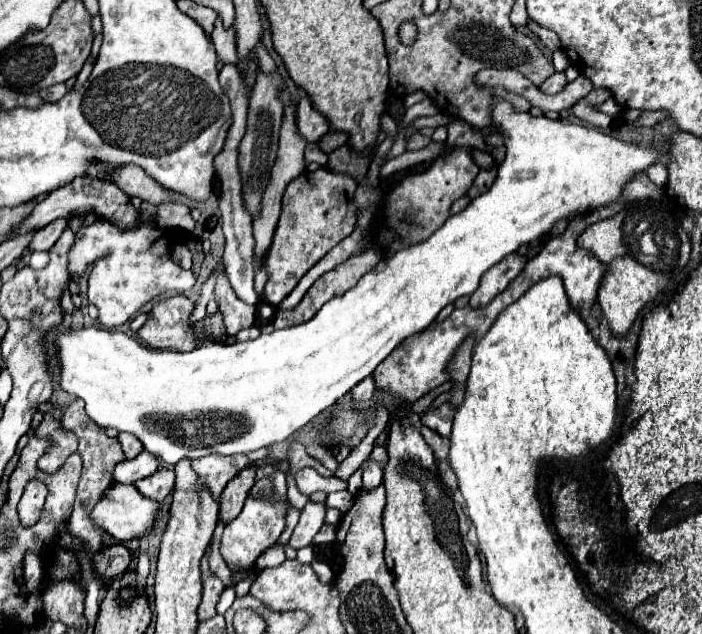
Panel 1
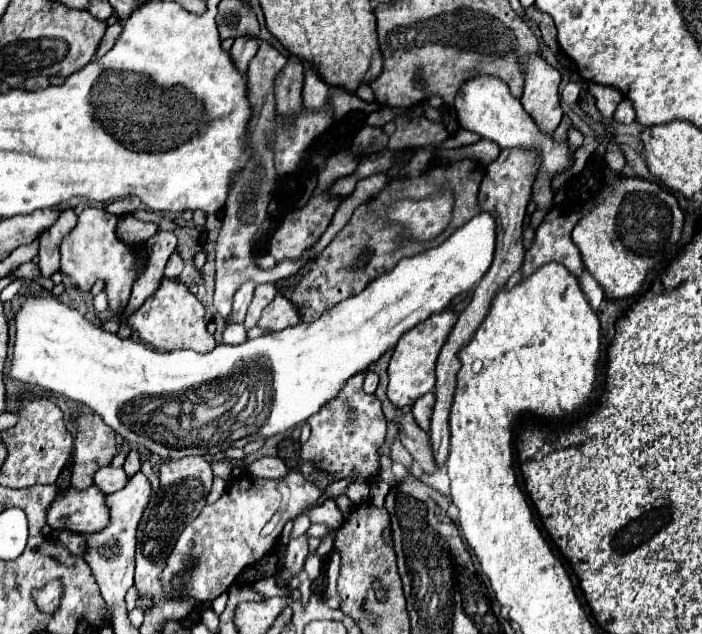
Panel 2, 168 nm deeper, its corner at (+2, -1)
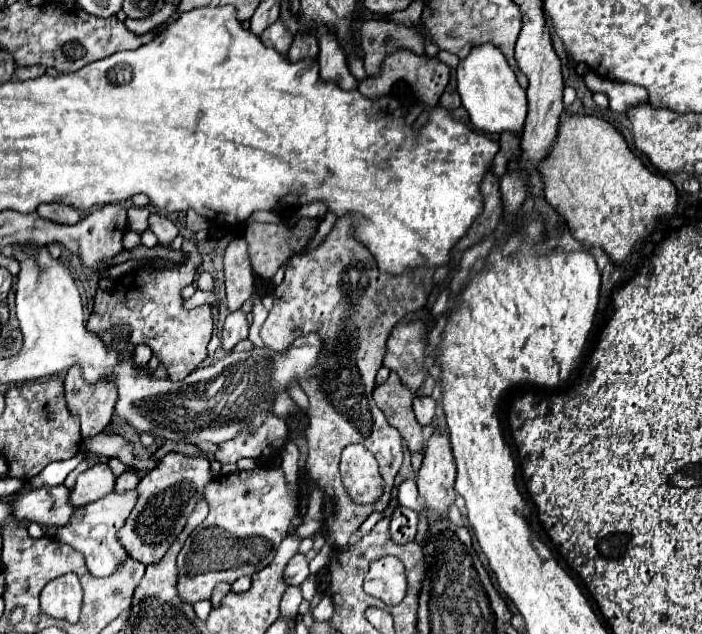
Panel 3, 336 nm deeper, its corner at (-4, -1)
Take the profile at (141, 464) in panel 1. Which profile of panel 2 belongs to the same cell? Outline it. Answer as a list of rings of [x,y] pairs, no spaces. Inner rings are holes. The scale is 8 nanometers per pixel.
[[[101,467],[93,475],[93,485],[99,487],[99,491],[105,495],[111,495],[111,493],[123,489],[127,481],[129,481],[129,477],[125,475],[125,471],[121,467]]]

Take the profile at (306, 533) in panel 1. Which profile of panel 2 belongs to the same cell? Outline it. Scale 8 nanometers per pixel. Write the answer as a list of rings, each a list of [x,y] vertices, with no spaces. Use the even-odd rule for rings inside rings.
[[[307,535],[291,539],[289,547],[287,547],[287,553],[285,553],[285,567],[287,567],[287,571],[297,577],[301,573],[303,565],[305,565],[307,555],[309,555],[309,551],[307,551]]]

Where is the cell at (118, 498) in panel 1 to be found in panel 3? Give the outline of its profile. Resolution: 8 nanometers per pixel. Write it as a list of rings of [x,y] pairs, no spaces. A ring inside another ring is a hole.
[[[65,485],[41,487],[33,491],[23,487],[5,499],[15,503],[13,517],[17,521],[35,521],[43,527],[65,527],[81,509],[71,503],[71,491]]]

